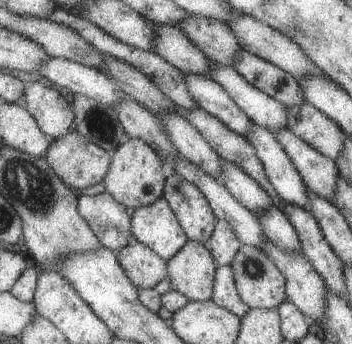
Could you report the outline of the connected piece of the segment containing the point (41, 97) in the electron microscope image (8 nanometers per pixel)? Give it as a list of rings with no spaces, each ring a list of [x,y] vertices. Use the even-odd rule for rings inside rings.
[[[37,81],[26,83],[22,103],[36,117],[41,130],[53,140],[69,134],[75,128],[76,109],[73,102],[65,100],[53,88]]]

